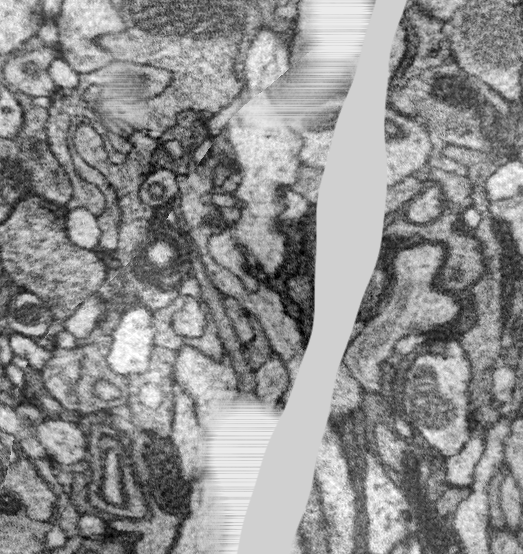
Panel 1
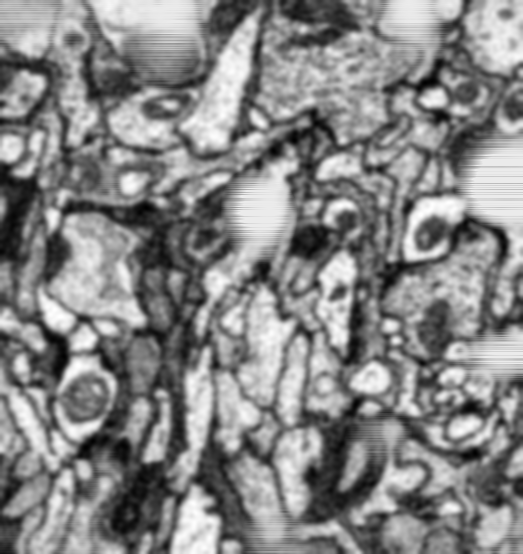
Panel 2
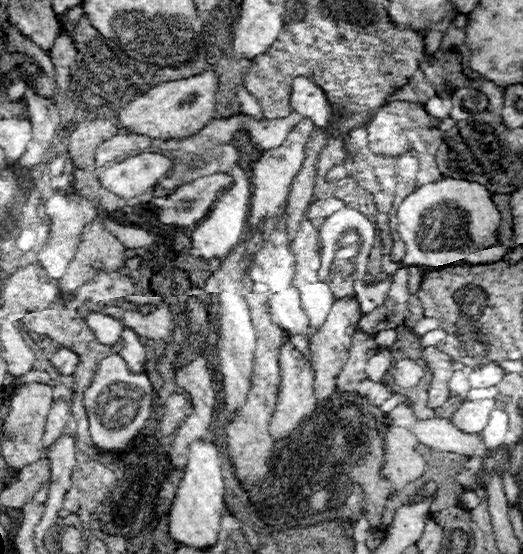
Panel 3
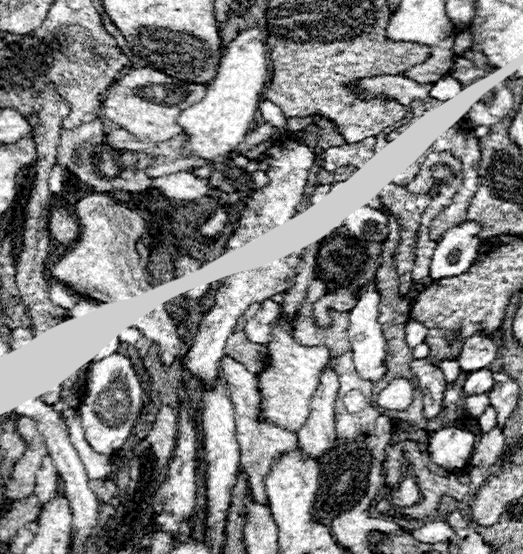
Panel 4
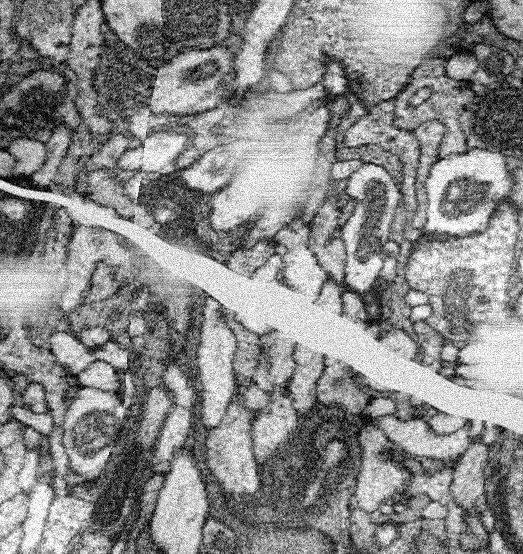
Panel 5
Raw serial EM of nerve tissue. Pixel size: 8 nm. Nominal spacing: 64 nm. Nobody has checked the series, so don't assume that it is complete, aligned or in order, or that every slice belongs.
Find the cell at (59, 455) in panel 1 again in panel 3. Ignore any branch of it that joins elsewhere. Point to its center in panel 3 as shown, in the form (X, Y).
(473, 416)

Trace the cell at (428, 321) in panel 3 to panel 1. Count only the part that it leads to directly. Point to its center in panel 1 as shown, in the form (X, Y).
(82, 321)

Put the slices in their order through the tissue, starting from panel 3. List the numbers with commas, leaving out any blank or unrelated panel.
3, 5, 2, 4, 1

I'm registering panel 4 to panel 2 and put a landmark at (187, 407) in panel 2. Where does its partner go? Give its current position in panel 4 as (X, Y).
(210, 414)

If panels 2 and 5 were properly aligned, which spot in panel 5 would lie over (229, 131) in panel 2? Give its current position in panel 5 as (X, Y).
(254, 100)

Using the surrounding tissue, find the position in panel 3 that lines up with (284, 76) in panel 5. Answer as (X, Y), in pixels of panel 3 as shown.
(260, 110)

